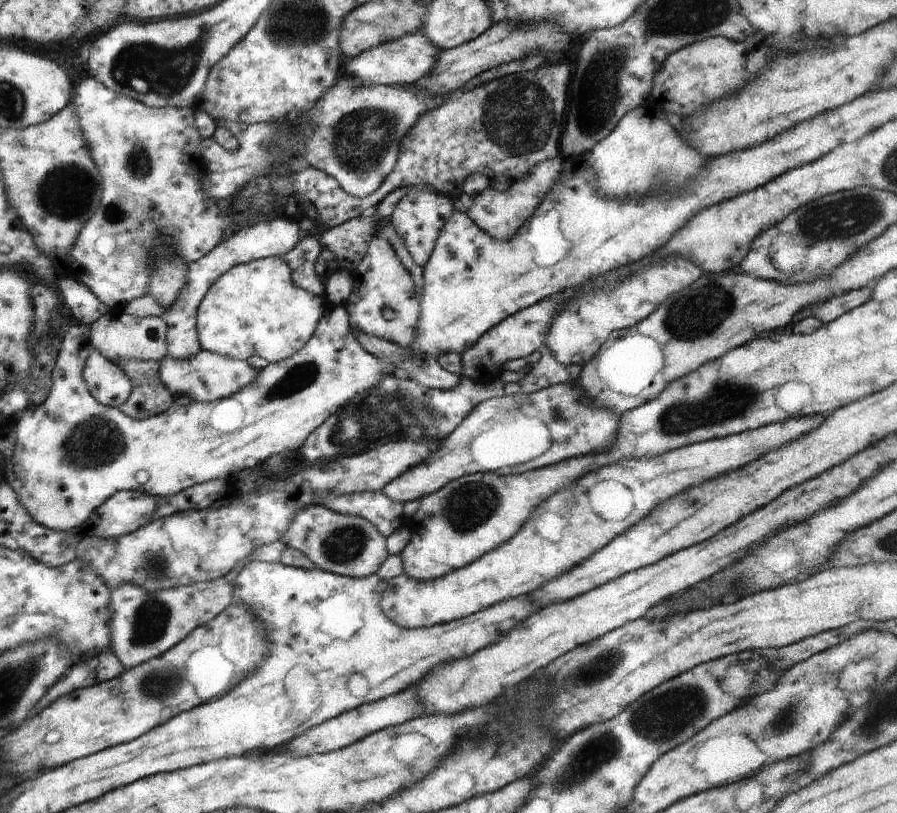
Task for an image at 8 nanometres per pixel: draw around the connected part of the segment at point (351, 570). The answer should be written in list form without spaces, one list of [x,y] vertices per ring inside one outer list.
[[[322,504],[310,505],[299,511],[294,517],[293,523],[290,524],[290,528],[287,528],[279,540],[284,545],[299,550],[316,565],[316,569],[347,577],[362,578],[377,574],[377,570],[389,555],[387,537],[382,536],[382,533],[378,532],[371,522],[362,517],[334,512]]]

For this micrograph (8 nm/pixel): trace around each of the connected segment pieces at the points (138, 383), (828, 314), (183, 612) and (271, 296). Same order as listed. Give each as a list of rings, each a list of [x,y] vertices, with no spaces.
[[[130,357],[121,360],[121,368],[132,384],[132,394],[119,406],[123,413],[145,419],[172,406],[174,396],[160,380],[158,361]]]
[[[872,279],[865,287],[834,295],[820,304],[814,304],[812,308],[804,308],[796,313],[791,321],[797,323],[804,317],[818,317],[826,325],[840,318],[843,314],[850,312],[852,309],[858,308],[865,302],[868,302],[873,296],[877,282],[878,280]]]
[[[223,577],[156,592],[134,585],[116,587],[110,604],[114,654],[127,669],[137,667],[182,642],[196,627],[220,614],[233,598],[233,585],[226,583]]]
[[[282,257],[236,265],[213,282],[197,310],[197,337],[204,350],[241,361],[259,356],[277,363],[294,356],[310,340],[327,308],[325,294],[315,295],[294,284]]]

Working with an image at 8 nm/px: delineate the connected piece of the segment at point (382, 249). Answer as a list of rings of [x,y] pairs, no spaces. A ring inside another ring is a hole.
[[[376,235],[369,242],[366,256],[351,272],[354,276],[352,292],[342,305],[347,310],[352,330],[396,343],[405,349],[412,345],[417,335],[421,308],[414,281],[393,246]]]

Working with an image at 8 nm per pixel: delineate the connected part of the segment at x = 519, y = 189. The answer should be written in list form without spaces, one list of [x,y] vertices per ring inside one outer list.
[[[559,154],[533,166],[526,176],[513,181],[510,188],[504,192],[494,190],[490,186],[474,197],[463,192],[454,200],[454,208],[456,211],[466,213],[470,220],[473,220],[491,237],[501,241],[508,241],[510,236],[518,233],[533,217],[537,206],[545,199],[547,192],[561,179],[562,171],[563,158]]]

